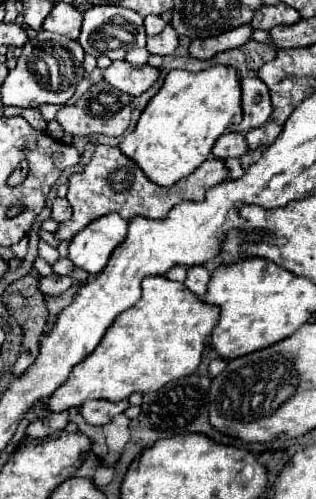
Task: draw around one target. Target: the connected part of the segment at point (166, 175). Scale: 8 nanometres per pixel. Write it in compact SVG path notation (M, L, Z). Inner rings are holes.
M211 67L207 71L169 71L159 93L141 113L137 127L119 143L121 153L135 161L143 173L161 187L171 187L193 173L209 155L215 141L231 123L241 123L241 85L231 67Z

